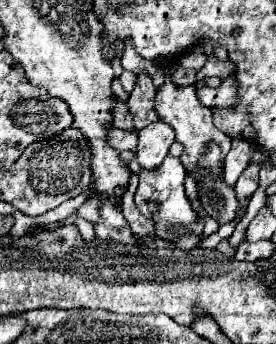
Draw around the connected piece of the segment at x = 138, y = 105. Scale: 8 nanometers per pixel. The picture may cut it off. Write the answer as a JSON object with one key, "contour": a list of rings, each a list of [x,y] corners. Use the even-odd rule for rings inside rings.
{"contour":[[[138,74],[138,82],[128,100],[128,110],[134,118],[136,130],[142,130],[160,120],[160,116],[154,110],[154,96],[156,88],[152,84],[152,78],[148,74]]]}

